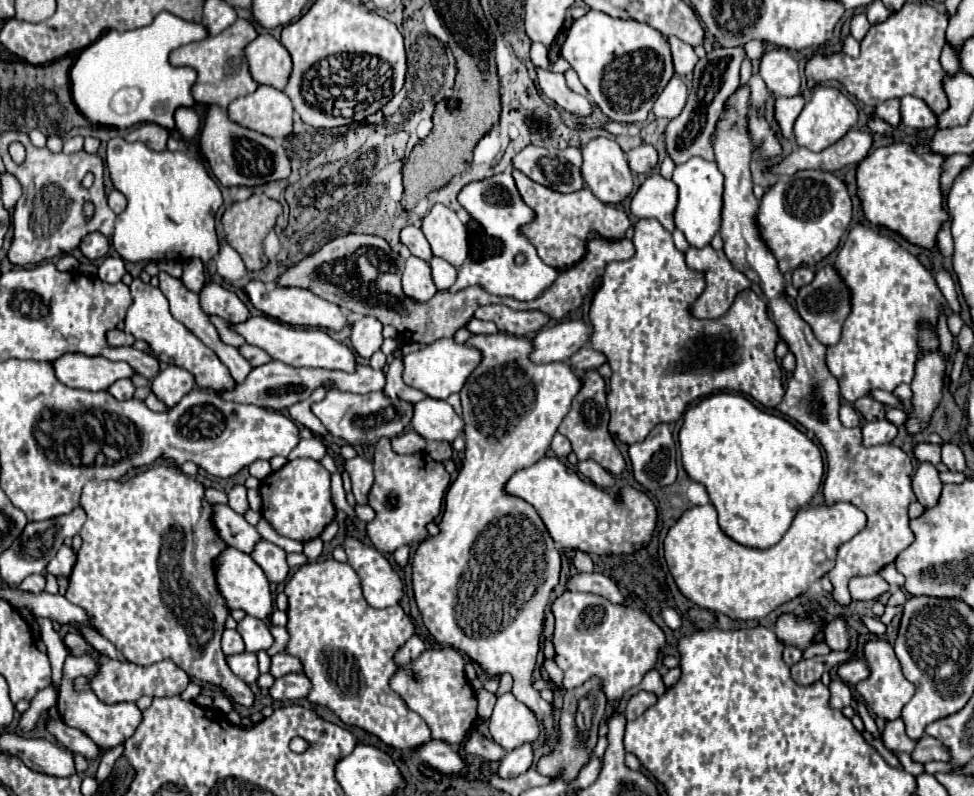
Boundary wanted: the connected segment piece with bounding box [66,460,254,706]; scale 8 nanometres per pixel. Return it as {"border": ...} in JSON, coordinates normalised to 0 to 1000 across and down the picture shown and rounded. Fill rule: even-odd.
{"border":[[[170,578],[170,583],[156,585],[131,603],[92,603],[84,616],[82,636],[88,643],[88,656],[82,666],[84,688],[72,721],[68,751],[94,771],[101,794],[111,802],[131,832],[154,837],[175,827],[195,852],[224,859],[242,884],[259,887],[261,872],[257,862],[238,847],[232,834],[232,822],[226,814],[236,764],[232,764],[232,754],[224,749],[220,704],[228,696],[232,683],[228,683],[220,663],[220,643],[218,633],[209,626],[209,611],[189,598],[181,580]]]}

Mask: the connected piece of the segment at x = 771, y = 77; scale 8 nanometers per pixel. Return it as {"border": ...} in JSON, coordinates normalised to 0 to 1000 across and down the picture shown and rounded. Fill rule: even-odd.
{"border":[[[795,60],[786,65],[780,78],[780,95],[797,123],[801,121],[811,123],[821,118],[823,98],[821,98],[819,78],[809,68],[809,63]]]}

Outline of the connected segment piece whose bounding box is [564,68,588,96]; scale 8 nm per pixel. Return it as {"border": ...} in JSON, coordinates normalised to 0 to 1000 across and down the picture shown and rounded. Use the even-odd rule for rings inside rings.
{"border":[[[585,85],[585,88],[581,88],[579,90],[579,95],[581,95],[581,106],[583,106],[583,111],[587,113],[587,116],[591,116],[591,118],[598,118],[598,121],[604,121],[604,113],[595,106],[595,101],[593,101],[593,93]]]}

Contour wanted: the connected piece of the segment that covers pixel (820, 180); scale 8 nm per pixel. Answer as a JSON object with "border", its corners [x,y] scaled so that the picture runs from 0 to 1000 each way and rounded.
{"border":[[[823,214],[823,216],[817,216],[815,221],[803,221],[784,244],[780,254],[780,266],[776,271],[776,281],[782,289],[782,299],[799,324],[803,342],[815,339],[825,332],[830,332],[832,337],[838,334],[844,324],[848,324],[854,314],[860,312],[862,299],[873,284],[873,276],[875,276],[875,251],[869,241],[867,229],[858,224],[854,216],[846,216],[846,214]]]}

